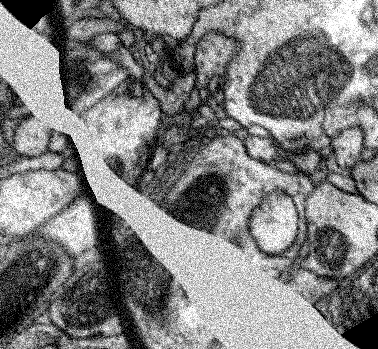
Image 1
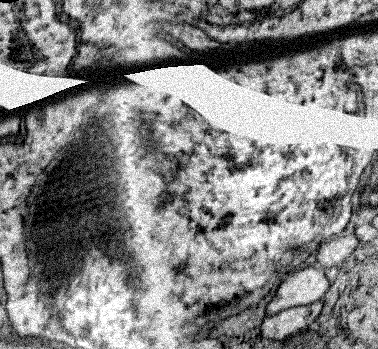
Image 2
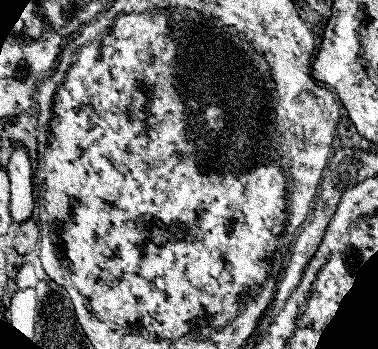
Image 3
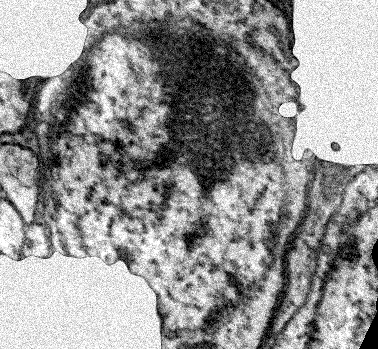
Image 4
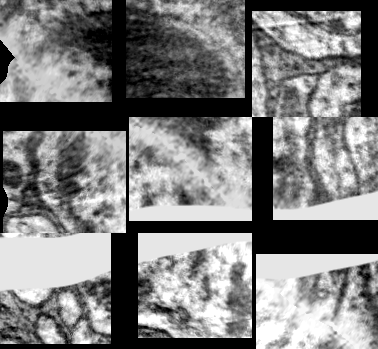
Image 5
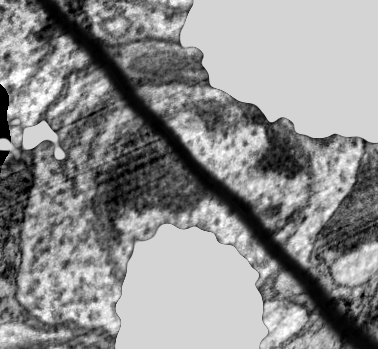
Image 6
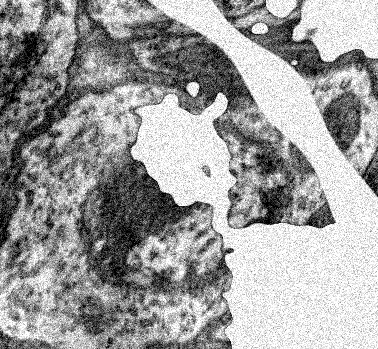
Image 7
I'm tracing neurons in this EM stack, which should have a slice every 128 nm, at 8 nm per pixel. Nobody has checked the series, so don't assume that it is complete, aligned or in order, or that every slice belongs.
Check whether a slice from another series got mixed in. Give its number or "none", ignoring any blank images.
1

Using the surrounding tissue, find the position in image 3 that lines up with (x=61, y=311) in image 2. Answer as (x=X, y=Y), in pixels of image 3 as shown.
(x=149, y=9)

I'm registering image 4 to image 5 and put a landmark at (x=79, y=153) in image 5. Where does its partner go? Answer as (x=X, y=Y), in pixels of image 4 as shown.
(x=90, y=104)

